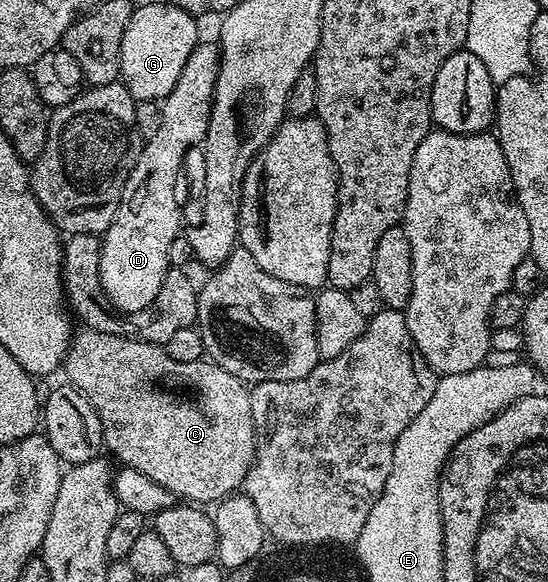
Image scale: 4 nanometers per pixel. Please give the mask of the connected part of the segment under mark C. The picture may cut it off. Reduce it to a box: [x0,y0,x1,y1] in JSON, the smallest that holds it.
[64,328,257,503]

